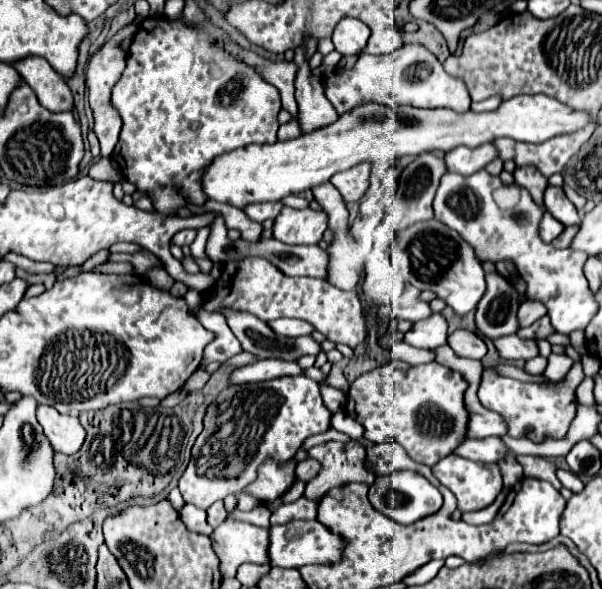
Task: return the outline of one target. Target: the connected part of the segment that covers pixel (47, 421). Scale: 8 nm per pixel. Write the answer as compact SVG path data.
M38 405L36 417L54 451L62 451L66 455L74 455L80 451L86 439L86 431L76 417L62 415L48 405Z

